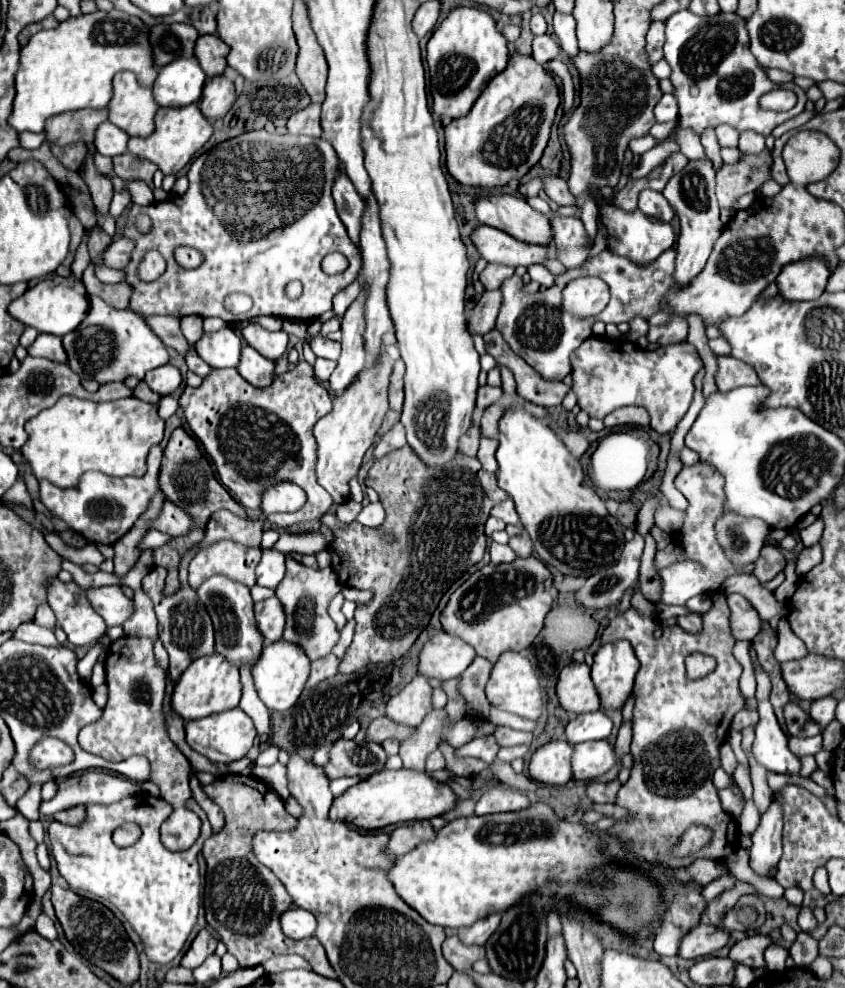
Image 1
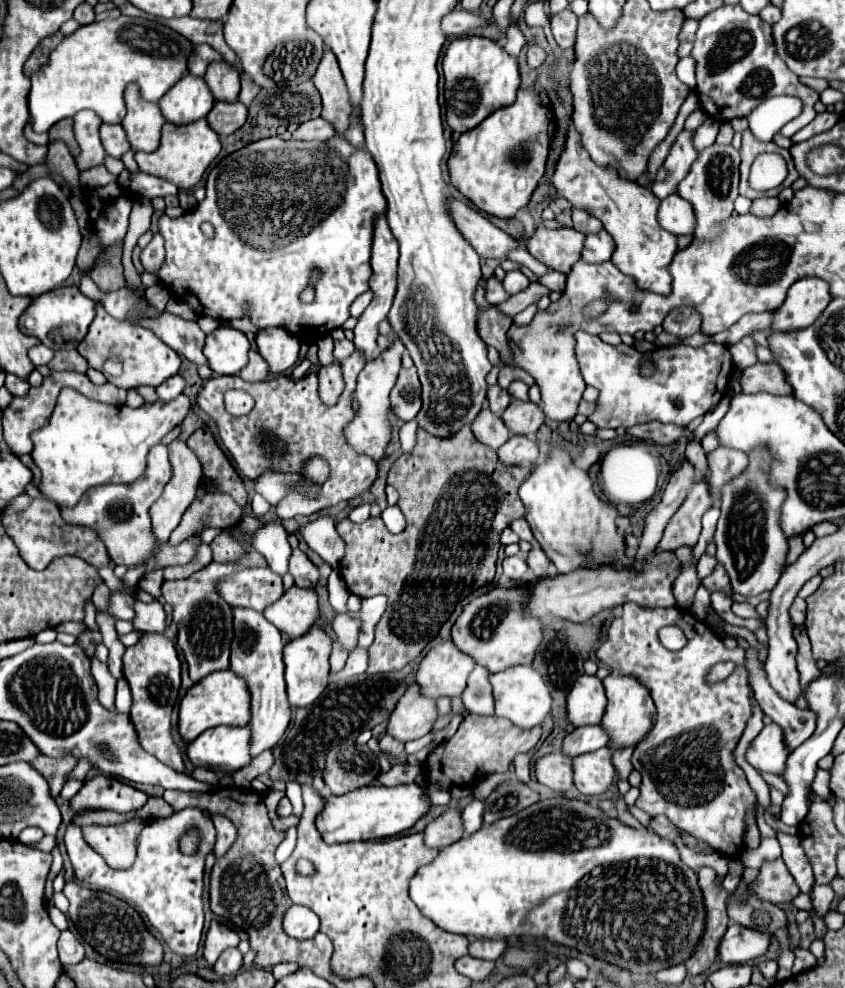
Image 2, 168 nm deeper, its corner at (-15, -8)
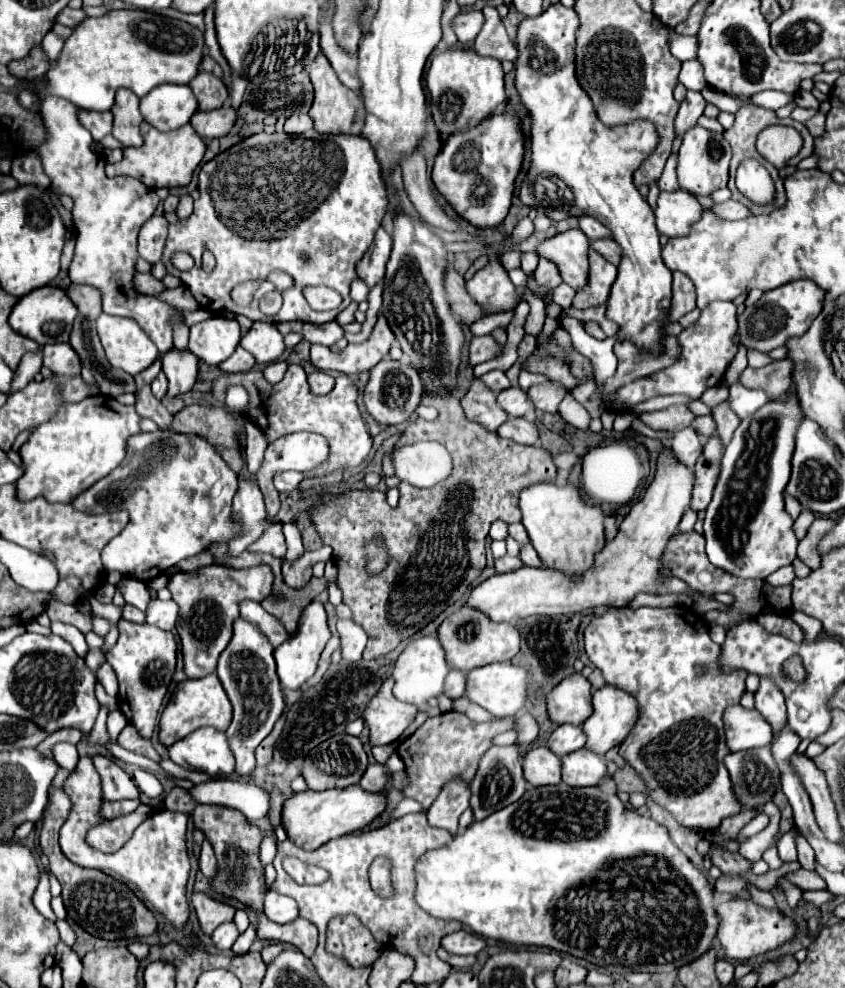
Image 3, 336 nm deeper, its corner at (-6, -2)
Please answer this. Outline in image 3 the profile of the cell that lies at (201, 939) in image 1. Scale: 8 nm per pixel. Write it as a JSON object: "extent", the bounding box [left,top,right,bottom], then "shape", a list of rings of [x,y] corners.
{"extent":[192,894,234,936],"shape":[[[194,894],[192,896],[192,906],[196,910],[200,930],[204,936],[210,936],[218,924],[230,922],[234,918],[234,908],[222,904],[220,900],[214,900],[206,894]]]}

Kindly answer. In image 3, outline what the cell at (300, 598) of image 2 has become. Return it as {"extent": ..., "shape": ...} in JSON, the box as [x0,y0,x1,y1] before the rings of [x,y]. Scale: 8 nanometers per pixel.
{"extent":[282,545,332,590],"shape":[[[323,545],[320,550],[304,552],[302,558],[296,560],[294,564],[282,564],[284,582],[294,590],[304,588],[312,578],[312,566],[316,562],[328,561],[331,558],[332,548],[328,545]]]}

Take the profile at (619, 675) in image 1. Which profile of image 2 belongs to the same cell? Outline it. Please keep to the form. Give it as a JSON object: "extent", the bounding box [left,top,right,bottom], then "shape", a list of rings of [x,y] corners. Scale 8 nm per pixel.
{"extent":[603,674,655,750],"shape":[[[609,674],[603,680],[605,692],[607,692],[607,708],[603,714],[603,730],[607,730],[611,734],[611,750],[621,750],[621,748],[629,748],[641,742],[641,738],[647,736],[647,730],[651,730],[653,726],[653,716],[655,716],[655,704],[651,700],[651,694],[645,686],[641,686],[641,682],[635,678],[625,678],[625,676],[617,676],[617,674]]]}

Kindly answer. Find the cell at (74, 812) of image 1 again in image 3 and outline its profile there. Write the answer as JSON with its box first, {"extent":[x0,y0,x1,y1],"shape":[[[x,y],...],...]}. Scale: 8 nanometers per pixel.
{"extent":[86,804,150,854],"shape":[[[140,804],[132,814],[104,820],[102,824],[96,824],[88,830],[86,842],[104,854],[114,854],[132,838],[134,830],[150,816],[150,812],[150,806]]]}

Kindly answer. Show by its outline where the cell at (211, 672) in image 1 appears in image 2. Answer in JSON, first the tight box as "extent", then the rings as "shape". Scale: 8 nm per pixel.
{"extent":[179,670,251,742],"shape":[[[231,670],[213,672],[207,678],[203,678],[201,682],[197,682],[195,686],[191,686],[187,690],[185,698],[181,700],[179,734],[185,742],[191,742],[207,728],[215,728],[221,724],[247,726],[249,724],[249,706],[251,706],[249,690],[247,690],[247,684],[239,676],[235,676]]]}

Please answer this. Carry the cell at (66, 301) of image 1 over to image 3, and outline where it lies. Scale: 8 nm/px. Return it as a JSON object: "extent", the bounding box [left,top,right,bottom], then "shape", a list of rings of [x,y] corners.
{"extent":[10,286,78,346],"shape":[[[42,286],[34,292],[28,292],[16,302],[10,314],[10,326],[14,328],[14,332],[36,340],[40,346],[46,346],[46,344],[68,342],[76,316],[78,308],[74,308],[74,302],[68,298],[66,290],[58,286]]]}

